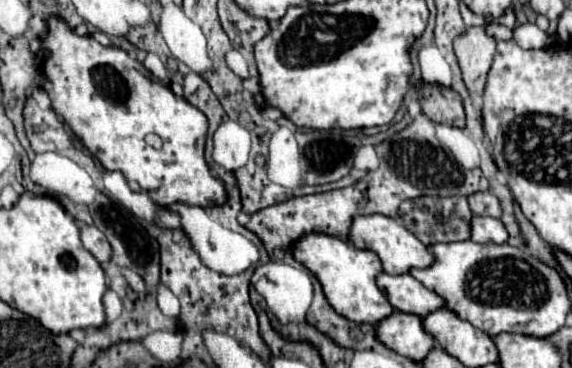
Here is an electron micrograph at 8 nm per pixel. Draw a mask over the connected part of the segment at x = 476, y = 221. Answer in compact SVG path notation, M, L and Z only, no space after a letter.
M474 216L472 218L472 240L480 244L506 244L508 230L498 218Z

